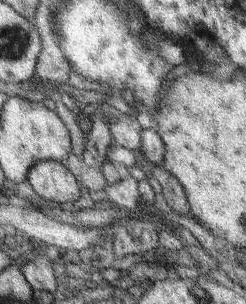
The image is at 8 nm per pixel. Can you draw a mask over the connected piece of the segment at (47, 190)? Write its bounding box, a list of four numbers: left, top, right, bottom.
[27,160,82,203]

